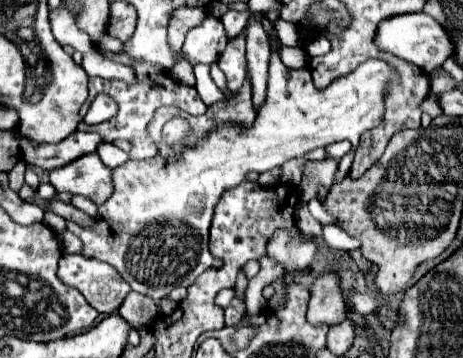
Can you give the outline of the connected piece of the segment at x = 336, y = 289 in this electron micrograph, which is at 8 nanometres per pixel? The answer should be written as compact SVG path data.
M324 274L314 280L308 304L308 322L312 326L334 326L346 318L344 294L336 274Z

